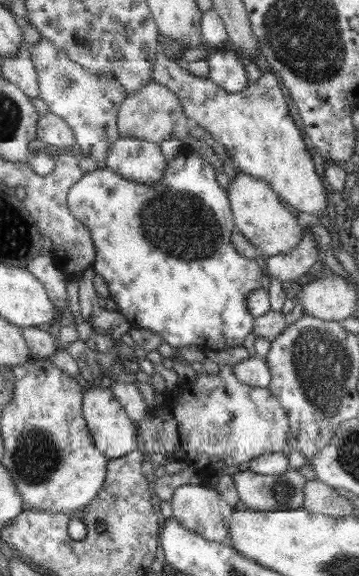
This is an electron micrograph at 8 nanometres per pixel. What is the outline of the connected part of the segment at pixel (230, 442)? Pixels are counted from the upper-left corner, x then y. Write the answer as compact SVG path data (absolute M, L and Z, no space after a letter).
M220 363L216 375L203 371L193 382L179 381L177 398L168 395L162 404L147 410L146 419L137 426L155 469L178 459L211 482L217 478L217 469L283 450L290 435L286 410L266 388L243 384L234 367Z

